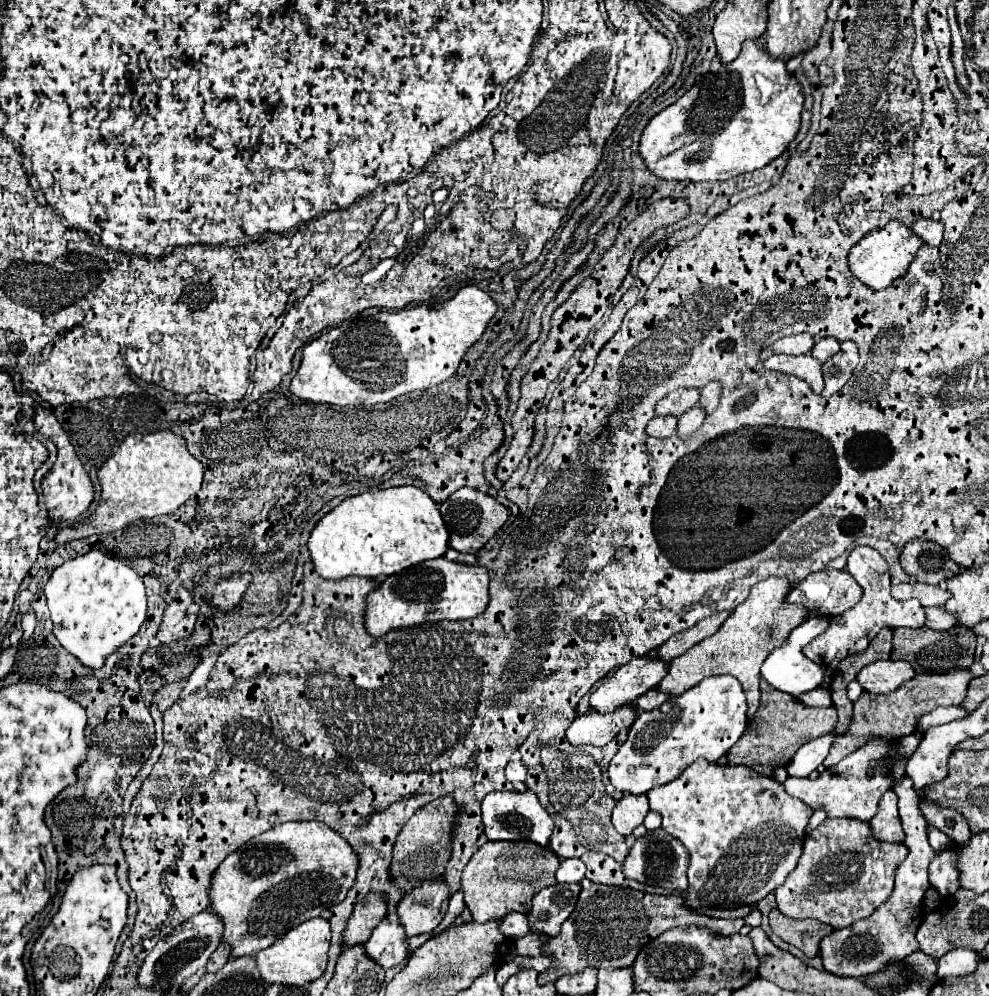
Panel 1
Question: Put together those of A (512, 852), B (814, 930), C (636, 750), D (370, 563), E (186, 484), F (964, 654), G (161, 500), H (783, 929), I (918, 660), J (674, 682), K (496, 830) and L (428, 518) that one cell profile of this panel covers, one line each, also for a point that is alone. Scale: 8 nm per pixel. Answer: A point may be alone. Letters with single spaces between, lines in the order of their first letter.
A
B H
C
D L
E G
F I
J
K

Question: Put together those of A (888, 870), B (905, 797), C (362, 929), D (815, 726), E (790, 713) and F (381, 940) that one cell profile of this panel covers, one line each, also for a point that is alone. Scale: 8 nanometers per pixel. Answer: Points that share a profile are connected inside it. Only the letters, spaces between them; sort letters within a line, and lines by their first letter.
A
B
C
D E
F

